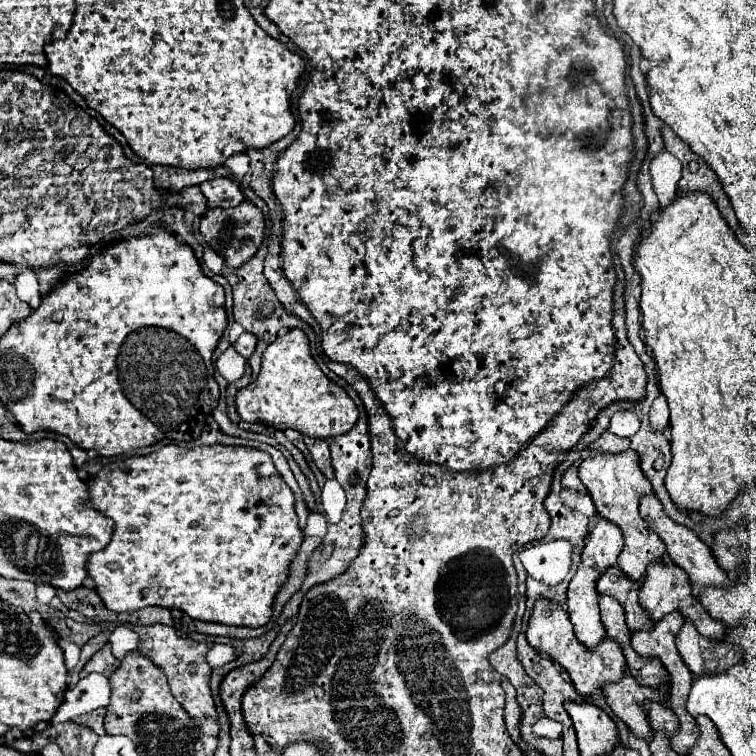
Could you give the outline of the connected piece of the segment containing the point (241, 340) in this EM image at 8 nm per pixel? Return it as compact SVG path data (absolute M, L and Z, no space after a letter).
M242 333L238 339L236 339L236 343L234 343L234 349L244 357L244 359L248 359L252 353L254 353L254 347L256 347L256 337L252 335L252 333Z

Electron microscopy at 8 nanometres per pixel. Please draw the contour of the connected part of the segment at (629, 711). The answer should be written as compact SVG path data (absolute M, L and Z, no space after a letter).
M624 675L618 683L608 683L602 687L604 695L606 695L606 703L608 707L614 711L614 715L618 719L622 719L630 731L638 737L650 737L652 729L646 717L646 711L642 707L644 699L652 699L652 701L660 701L660 693L658 689L652 687L644 687L640 683L636 683L636 679L632 679L632 675Z

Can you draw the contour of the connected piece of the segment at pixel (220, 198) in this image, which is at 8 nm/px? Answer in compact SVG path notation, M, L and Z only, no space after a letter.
M214 177L212 181L204 181L200 185L208 205L216 205L216 207L236 207L244 201L244 195L240 191L240 187L230 179L230 177Z

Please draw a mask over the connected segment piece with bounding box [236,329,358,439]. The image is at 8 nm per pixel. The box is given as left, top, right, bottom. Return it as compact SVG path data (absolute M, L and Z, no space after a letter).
M290 329L264 349L260 375L236 393L236 411L246 423L266 423L282 431L296 429L302 435L320 439L350 431L358 419L354 401L322 373L310 355L310 341L302 329Z

